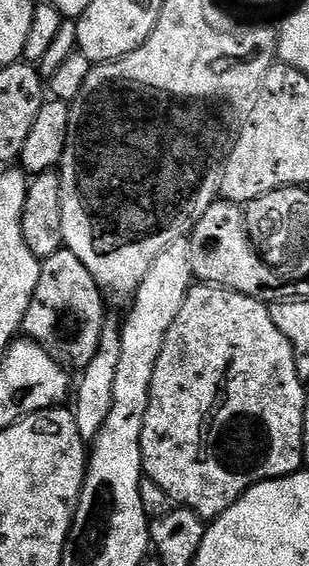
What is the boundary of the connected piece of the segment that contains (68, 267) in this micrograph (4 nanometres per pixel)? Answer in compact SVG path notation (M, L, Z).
M65 247L41 264L41 279L37 279L37 291L33 291L33 303L23 320L22 332L38 345L43 345L64 365L83 370L97 355L101 343L104 290L89 275L85 263Z

